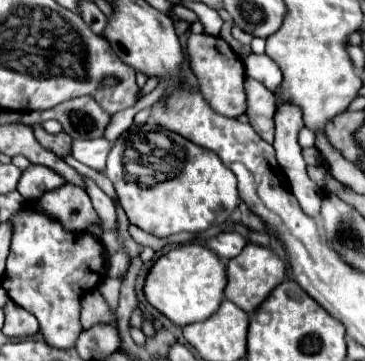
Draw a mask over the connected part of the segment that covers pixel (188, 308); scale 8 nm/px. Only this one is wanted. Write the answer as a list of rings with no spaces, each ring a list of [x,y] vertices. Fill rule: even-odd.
[[[184,243],[170,253],[156,259],[152,269],[144,279],[144,297],[146,301],[166,315],[172,323],[184,327],[208,319],[222,301],[222,291],[226,285],[226,267],[224,263],[202,243]]]

